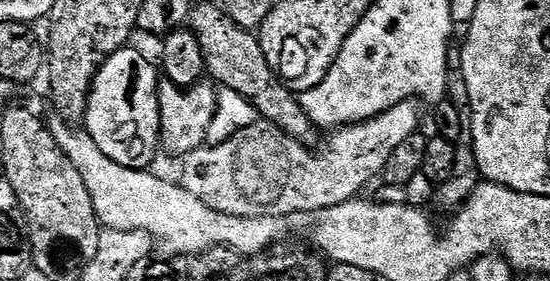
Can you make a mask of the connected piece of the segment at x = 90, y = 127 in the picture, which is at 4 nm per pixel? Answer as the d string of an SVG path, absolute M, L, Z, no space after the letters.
M132 49L114 52L96 74L88 101L86 129L94 144L98 144L114 164L148 170L156 158L156 146L158 150L161 145L158 70L153 59L151 62L142 51Z

